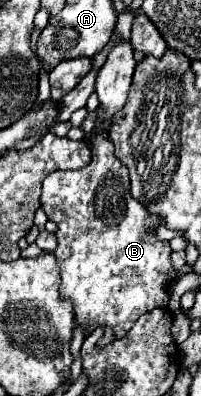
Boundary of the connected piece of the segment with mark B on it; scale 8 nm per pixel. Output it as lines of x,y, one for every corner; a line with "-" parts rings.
99,137
99,141
95,141
95,145
91,145
91,161
83,167
83,169
75,169
75,171
55,171
55,173
49,173
45,179
43,179
43,195
41,195
41,207
43,211
47,213
49,221
55,221
57,223
57,249
55,249
55,257
59,261
59,271
61,271
61,297
69,299
73,303
73,309
75,309
75,321
77,325
87,325
87,327
111,327
117,335
117,339
125,337
127,331
135,325
135,321
151,311
151,309
167,309
167,303
169,303
169,285
171,285
171,271
173,271
173,265
171,265
171,249
169,249
169,241
161,241
157,239
157,227
163,223
163,219
159,219
159,215
153,215
145,209
145,205
137,199
131,197
131,183
129,183
129,171
127,167
117,159
115,155
115,145
109,141
109,137

